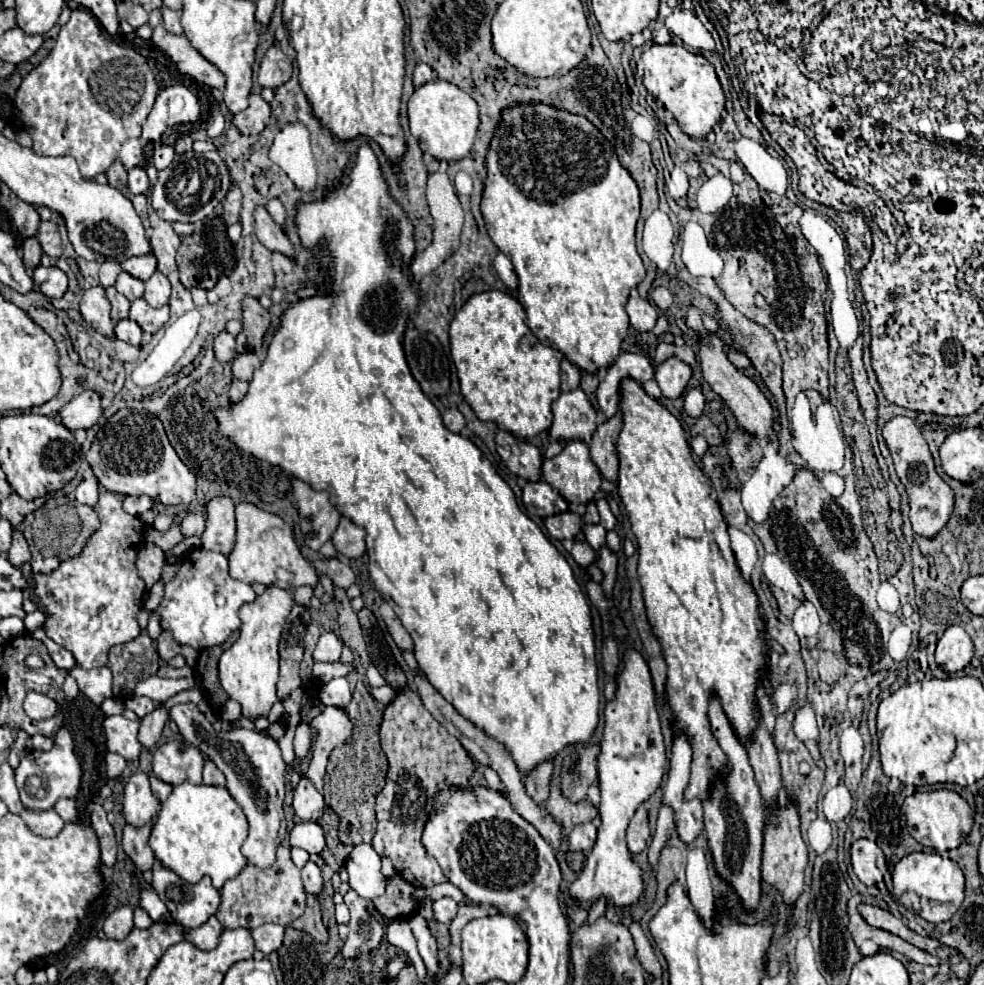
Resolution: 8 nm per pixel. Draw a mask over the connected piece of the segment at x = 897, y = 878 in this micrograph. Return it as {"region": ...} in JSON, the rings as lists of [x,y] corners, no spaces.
{"region":[[[910,853],[902,857],[900,863],[894,867],[892,877],[894,877],[894,895],[898,897],[898,901],[930,923],[948,921],[960,907],[960,901],[964,899],[962,869],[954,861],[944,859],[938,853]]]}

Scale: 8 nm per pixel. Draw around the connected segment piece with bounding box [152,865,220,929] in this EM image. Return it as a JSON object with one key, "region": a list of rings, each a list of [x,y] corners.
{"region":[[[162,865],[154,869],[152,889],[168,907],[172,919],[190,929],[204,925],[220,905],[220,891],[212,887],[210,877],[204,877],[198,885],[190,885]]]}

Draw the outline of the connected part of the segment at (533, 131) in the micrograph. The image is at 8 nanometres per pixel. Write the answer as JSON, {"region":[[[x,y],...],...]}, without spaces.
{"region":[[[518,105],[504,111],[502,121],[494,133],[494,139],[490,143],[490,153],[486,159],[488,167],[488,179],[484,187],[484,199],[482,199],[482,215],[486,219],[486,227],[490,233],[490,239],[496,243],[496,247],[512,259],[514,271],[518,275],[518,301],[524,307],[528,319],[528,327],[532,333],[546,345],[558,349],[570,363],[574,363],[580,371],[586,373],[598,373],[602,369],[608,369],[612,361],[620,355],[620,345],[624,337],[628,335],[628,315],[624,311],[624,305],[628,301],[630,289],[638,287],[638,283],[646,277],[646,269],[642,265],[642,259],[636,251],[634,243],[634,229],[636,221],[640,217],[640,199],[638,199],[638,187],[628,175],[628,171],[620,165],[612,145],[602,137],[602,133],[584,117],[570,115],[566,111],[552,109],[548,105]]]}

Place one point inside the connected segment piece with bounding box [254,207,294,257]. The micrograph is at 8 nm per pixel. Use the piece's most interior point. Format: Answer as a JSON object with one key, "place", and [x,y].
{"place":[271,235]}

